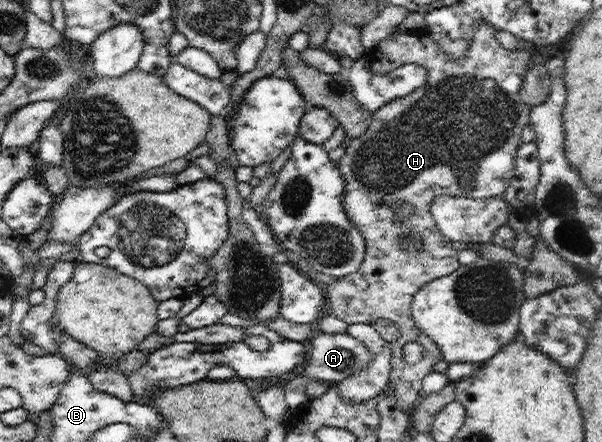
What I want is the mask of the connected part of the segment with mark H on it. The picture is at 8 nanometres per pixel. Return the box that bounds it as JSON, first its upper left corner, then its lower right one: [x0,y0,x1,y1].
[324,20,531,414]

